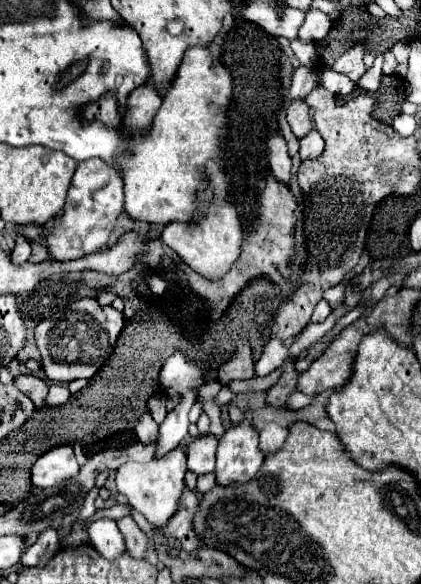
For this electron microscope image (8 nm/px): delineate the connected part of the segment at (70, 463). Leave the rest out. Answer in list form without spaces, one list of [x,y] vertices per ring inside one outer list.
[[[60,445],[38,457],[38,461],[30,469],[30,479],[34,487],[48,489],[56,483],[74,477],[80,471],[74,451],[70,445]]]

